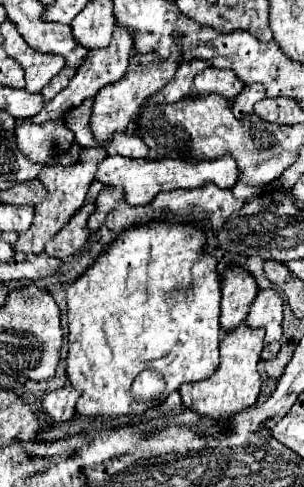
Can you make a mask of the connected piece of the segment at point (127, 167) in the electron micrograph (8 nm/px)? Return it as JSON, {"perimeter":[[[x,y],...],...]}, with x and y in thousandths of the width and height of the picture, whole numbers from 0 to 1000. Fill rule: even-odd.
{"perimeter":[[[349,320],[322,353],[309,361],[336,378],[355,382],[395,382],[408,386],[414,415],[428,423],[461,423],[487,419],[520,394],[533,390],[579,390],[579,386],[651,386],[671,382],[678,374],[704,374],[724,386],[763,386],[776,366],[783,366],[783,341],[763,324],[724,324],[704,333],[605,333],[605,329],[434,329],[434,324],[401,324],[401,320]]]}

